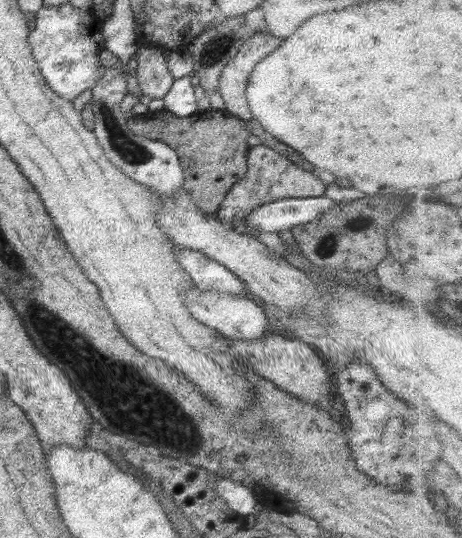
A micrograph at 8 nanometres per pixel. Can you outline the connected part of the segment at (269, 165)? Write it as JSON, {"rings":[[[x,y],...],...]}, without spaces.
{"rings":[[[261,145],[251,146],[246,153],[246,174],[236,181],[226,193],[220,206],[216,209],[217,219],[229,223],[238,223],[258,205],[268,201],[291,197],[319,197],[323,196],[325,185],[316,176],[292,162],[274,150]]]}

